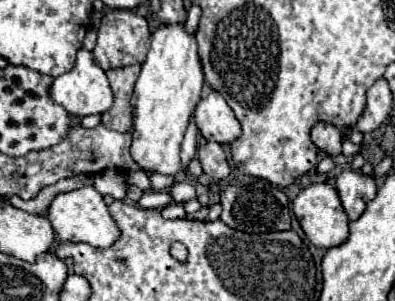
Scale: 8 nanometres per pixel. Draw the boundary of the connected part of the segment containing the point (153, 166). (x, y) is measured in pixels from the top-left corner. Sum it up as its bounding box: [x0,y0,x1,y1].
[132,26,204,176]

